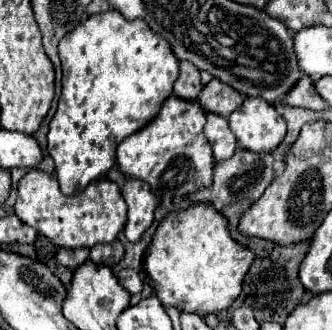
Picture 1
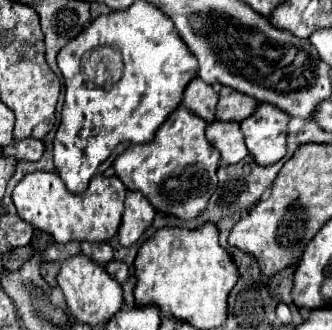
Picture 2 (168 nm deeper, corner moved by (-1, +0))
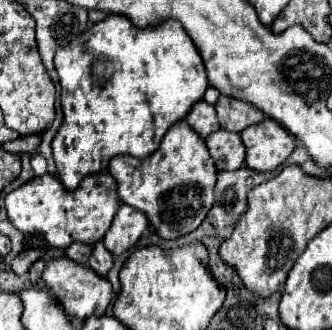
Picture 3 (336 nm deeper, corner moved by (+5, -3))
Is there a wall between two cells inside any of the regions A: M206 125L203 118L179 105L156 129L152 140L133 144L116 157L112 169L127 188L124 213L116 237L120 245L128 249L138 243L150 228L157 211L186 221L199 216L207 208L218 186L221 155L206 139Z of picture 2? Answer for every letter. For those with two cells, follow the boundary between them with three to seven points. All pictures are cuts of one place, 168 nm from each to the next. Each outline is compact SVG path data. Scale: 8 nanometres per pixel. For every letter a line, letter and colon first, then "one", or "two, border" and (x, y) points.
A: two, border (127, 191), (139, 191), (157, 210)

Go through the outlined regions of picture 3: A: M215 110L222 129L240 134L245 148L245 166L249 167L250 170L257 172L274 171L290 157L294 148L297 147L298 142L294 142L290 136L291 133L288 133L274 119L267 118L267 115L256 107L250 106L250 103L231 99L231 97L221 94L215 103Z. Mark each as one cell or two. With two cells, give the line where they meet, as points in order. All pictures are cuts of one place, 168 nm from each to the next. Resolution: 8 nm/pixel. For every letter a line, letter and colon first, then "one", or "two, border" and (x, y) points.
A: two, border (267, 118), (248, 126), (238, 133)

